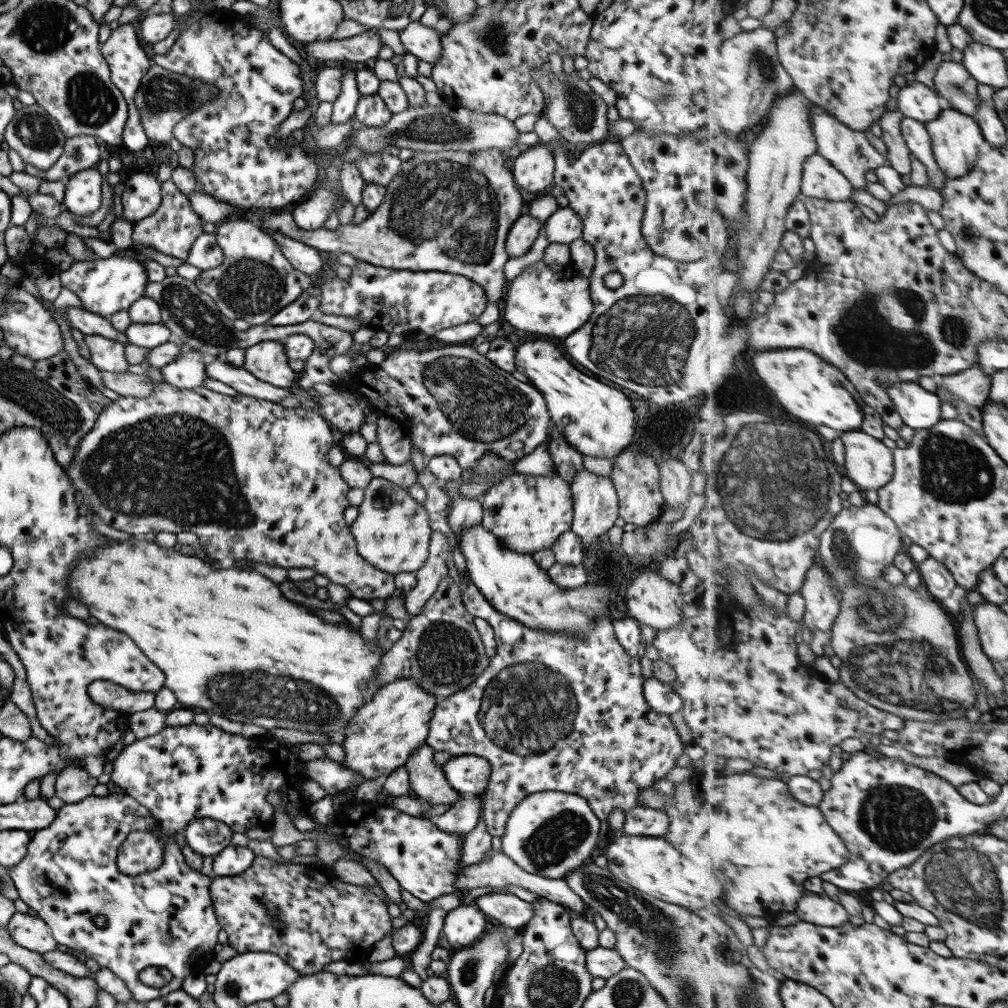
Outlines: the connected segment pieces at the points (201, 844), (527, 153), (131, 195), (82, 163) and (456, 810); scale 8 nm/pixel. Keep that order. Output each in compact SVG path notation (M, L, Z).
M198 818L184 827L184 838L192 850L203 857L216 856L230 845L232 829L218 820Z
M535 144L516 152L511 169L522 192L528 198L537 197L553 184L555 155L546 144Z
M149 172L128 173L123 182L122 209L124 218L137 222L152 215L162 201L161 182Z
M74 136L66 138L62 156L48 170L45 170L46 180L67 180L76 172L96 167L100 153L100 142L95 136Z
M478 795L464 796L456 800L454 804L433 824L438 826L438 830L443 830L448 834L468 834L478 825L480 819L480 798Z

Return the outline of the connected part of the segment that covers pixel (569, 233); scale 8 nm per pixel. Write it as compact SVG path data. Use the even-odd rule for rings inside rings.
M559 207L544 222L544 230L550 244L569 246L574 240L582 237L583 223L581 216L572 208Z

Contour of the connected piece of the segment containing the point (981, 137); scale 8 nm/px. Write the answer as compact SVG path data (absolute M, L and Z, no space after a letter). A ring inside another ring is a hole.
M951 106L942 112L940 119L928 123L933 136L934 152L940 168L945 170L949 178L964 178L976 170L978 158L982 152L990 151L992 145L986 140L982 125L974 116L968 116Z

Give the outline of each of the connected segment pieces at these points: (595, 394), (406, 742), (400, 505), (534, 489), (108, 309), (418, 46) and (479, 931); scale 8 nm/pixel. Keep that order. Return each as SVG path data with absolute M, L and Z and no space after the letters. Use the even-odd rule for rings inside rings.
M524 342L516 349L516 370L544 396L554 426L583 455L616 458L630 446L634 434L634 410L630 398L584 373L552 342Z
M401 678L386 684L377 691L370 702L365 702L347 723L344 735L344 761L342 766L358 772L366 780L381 780L406 763L429 734L429 721L438 702L434 695L418 687L413 678Z
M381 477L373 478L365 488L363 502L358 506L358 516L351 524L350 530L355 538L358 554L375 569L392 575L399 572L416 572L422 567L429 555L429 544L433 533L429 526L428 512L423 504L410 497L408 490Z
M513 474L488 488L481 500L484 512L481 525L494 533L502 545L522 554L550 549L558 537L571 530L573 498L571 484L559 478Z
M112 255L106 260L76 262L59 274L61 285L80 298L84 310L110 320L118 310L128 310L146 292L148 278L144 266L137 260Z
M415 20L408 23L399 32L400 42L402 42L406 53L432 63L432 66L434 66L434 63L438 63L438 57L442 55L442 42L440 42L440 36L434 28Z
M472 902L460 905L447 912L444 917L442 942L451 951L462 949L475 943L484 934L486 915Z

